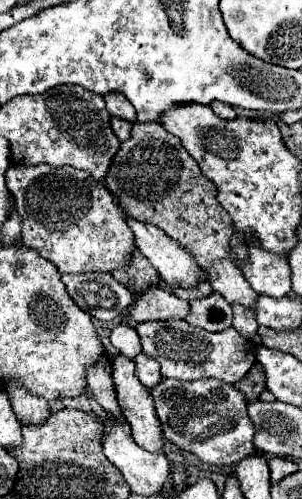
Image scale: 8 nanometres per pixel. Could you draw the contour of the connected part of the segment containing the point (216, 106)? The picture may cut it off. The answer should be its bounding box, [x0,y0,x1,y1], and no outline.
[209,101,237,119]

